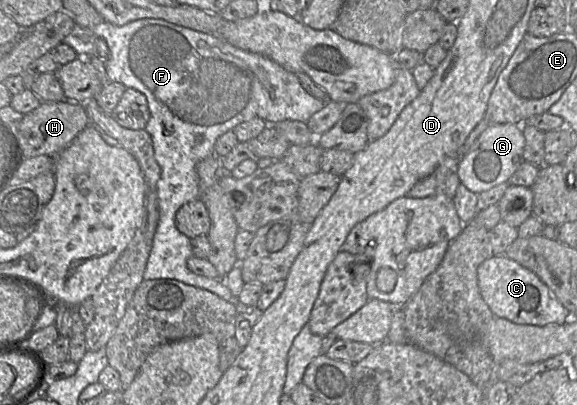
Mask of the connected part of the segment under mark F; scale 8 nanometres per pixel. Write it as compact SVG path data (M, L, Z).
M144 18L118 26L103 22L93 28L78 25L63 39L79 57L96 55L96 38L106 41L110 54L105 60L109 82L122 83L126 88L133 88L143 93L148 101L150 118L145 130L153 141L155 159L160 167L157 182L159 202L159 221L153 237L144 280L175 279L185 284L206 289L220 298L238 303L238 298L219 279L211 279L191 272L187 260L193 256L191 239L181 233L175 225L175 215L185 203L200 199L199 176L196 164L214 153L214 145L219 136L232 130L236 125L259 117L268 125L284 120L307 122L321 110L326 101L310 95L301 85L298 76L282 67L272 59L258 53L249 52L213 35L183 27L164 19Z

